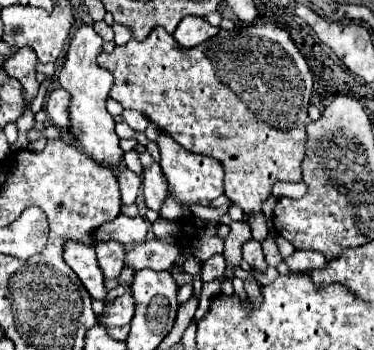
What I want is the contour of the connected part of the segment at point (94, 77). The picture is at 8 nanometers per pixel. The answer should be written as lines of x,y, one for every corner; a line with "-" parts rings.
83,25
75,31
69,51
67,51
67,61
63,69
59,71
59,85
69,91
71,103
69,103
69,131
73,133
75,141
79,143
79,149
89,155
95,163
103,167
117,169
123,161
123,149
119,145
119,137
115,133
115,119
107,111
107,99
109,91
113,87
113,75
97,65
97,55
101,53
103,39
95,33
91,25

